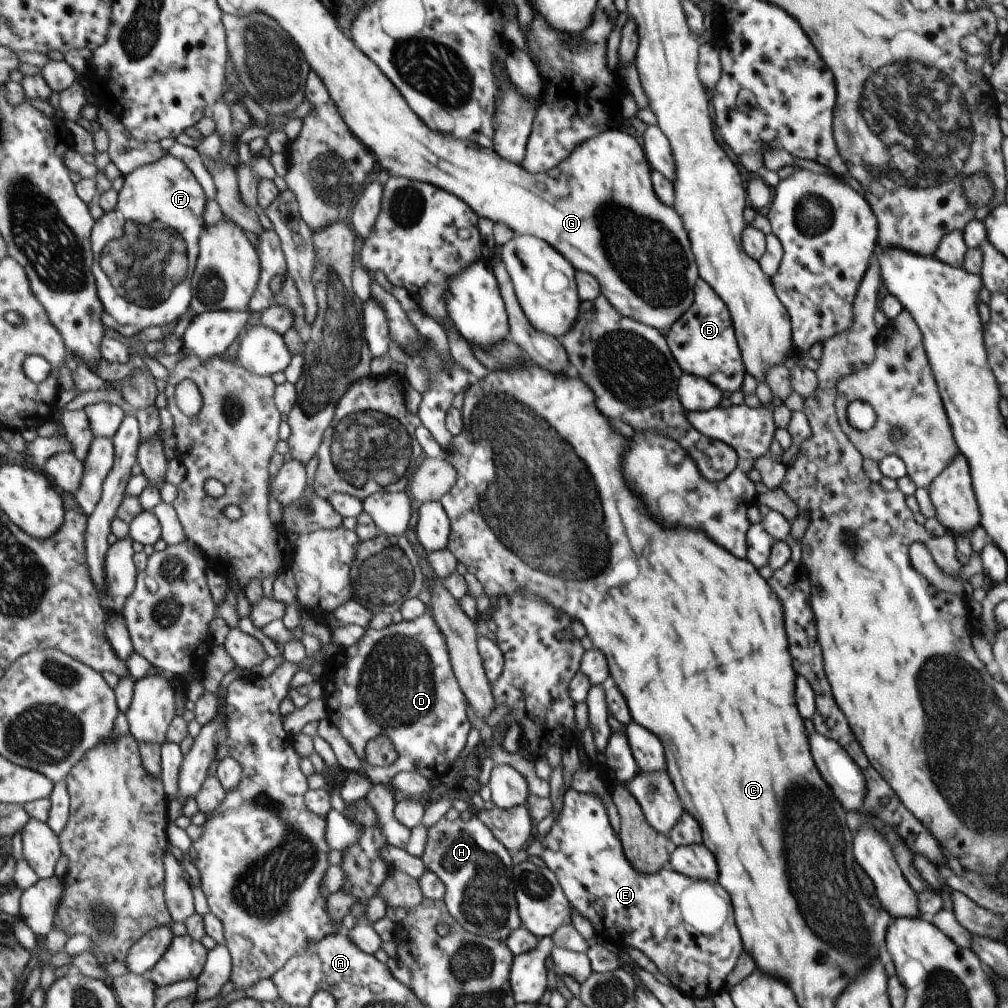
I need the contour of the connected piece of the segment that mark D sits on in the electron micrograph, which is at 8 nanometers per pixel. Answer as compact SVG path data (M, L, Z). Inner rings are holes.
M427 611L420 618L414 620L402 620L399 623L392 623L391 625L382 628L380 630L374 628L367 628L366 634L347 649L343 648L334 658L330 658L325 662L326 668L324 668L324 674L320 678L320 682L324 684L324 690L326 690L325 698L328 700L328 712L330 712L329 719L332 722L336 722L336 726L340 726L342 734L348 736L348 744L352 746L352 750L356 752L358 758L364 760L365 758L365 745L376 738L376 736L388 736L390 742L394 744L396 752L398 752L398 759L394 760L394 763L388 767L379 767L377 765L368 764L364 762L365 766L362 766L365 776L370 778L372 785L375 784L388 784L394 778L395 774L402 771L418 772L422 774L429 781L440 781L450 779L448 772L454 768L454 762L458 760L458 754L464 750L466 746L466 736L470 732L470 722L468 722L468 716L466 716L466 699L467 696L463 692L463 688L459 684L457 675L455 674L454 668L450 668L450 650L447 646L446 636L442 636L442 631L439 625L435 622L435 619Z

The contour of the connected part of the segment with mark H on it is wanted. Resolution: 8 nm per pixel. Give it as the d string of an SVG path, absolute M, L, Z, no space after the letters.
M476 816L468 821L462 819L450 821L444 817L438 820L434 826L429 828L427 852L421 859L426 864L426 868L434 872L445 884L446 894L444 894L443 901L456 924L462 926L464 930L478 936L506 942L512 933L523 926L517 910L518 900L515 894L512 858L507 847L499 841L491 828Z

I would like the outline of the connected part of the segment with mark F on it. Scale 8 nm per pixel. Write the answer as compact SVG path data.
M166 154L162 160L125 175L118 208L96 221L92 242L96 254L95 274L100 298L107 312L122 326L148 328L178 322L196 302L194 274L201 253L200 238L207 229L204 214L208 193L184 160Z

